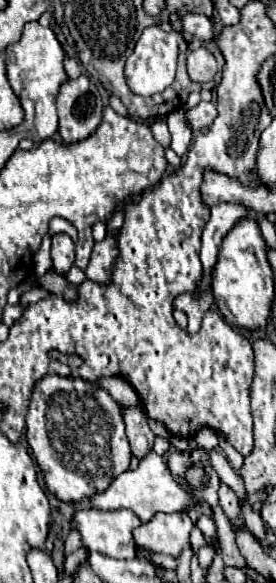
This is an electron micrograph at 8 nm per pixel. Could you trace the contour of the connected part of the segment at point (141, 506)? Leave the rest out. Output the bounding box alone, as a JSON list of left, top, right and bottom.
[89,450,199,522]

